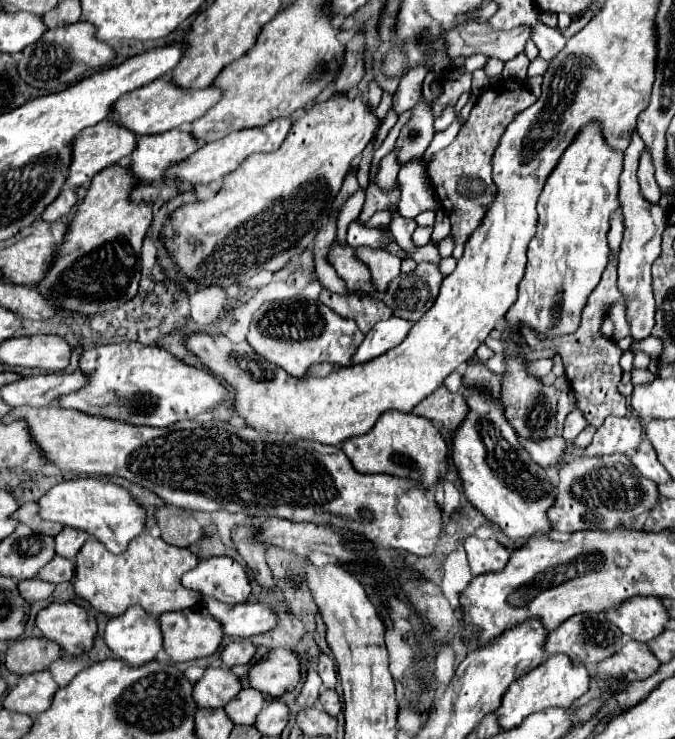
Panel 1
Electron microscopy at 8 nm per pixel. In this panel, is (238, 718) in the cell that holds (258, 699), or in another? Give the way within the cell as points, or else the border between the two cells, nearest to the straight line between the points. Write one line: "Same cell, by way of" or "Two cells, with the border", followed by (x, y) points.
Same cell, by way of (250, 712)

